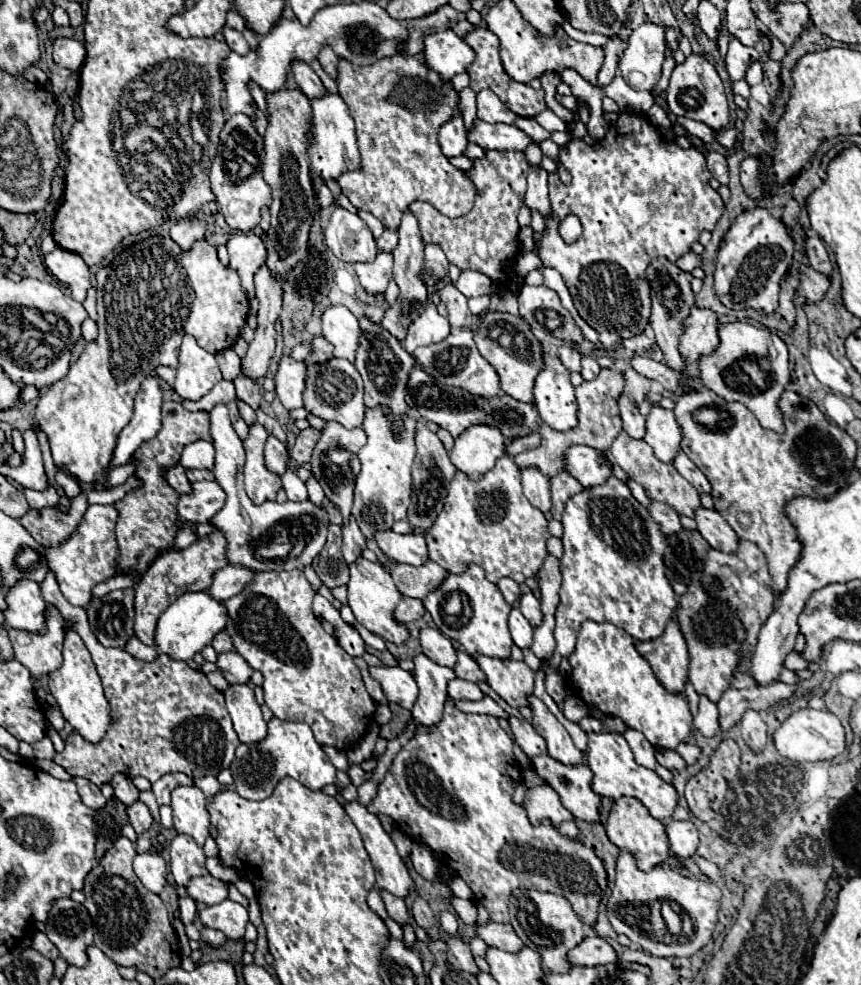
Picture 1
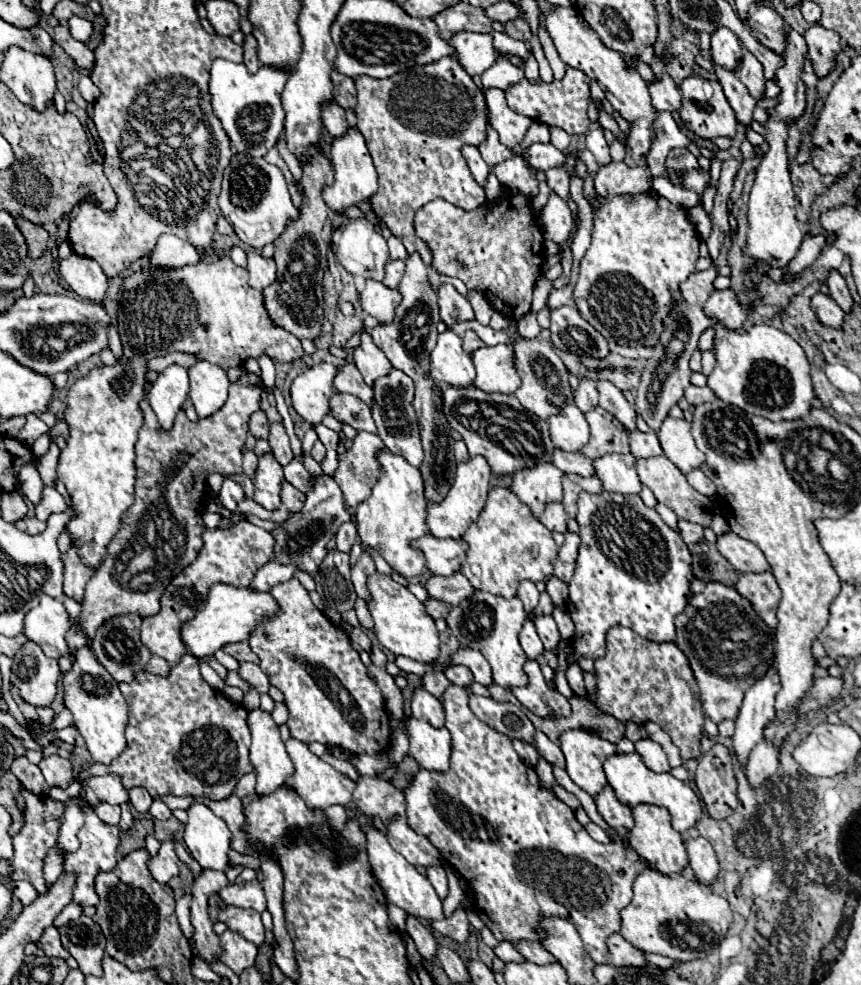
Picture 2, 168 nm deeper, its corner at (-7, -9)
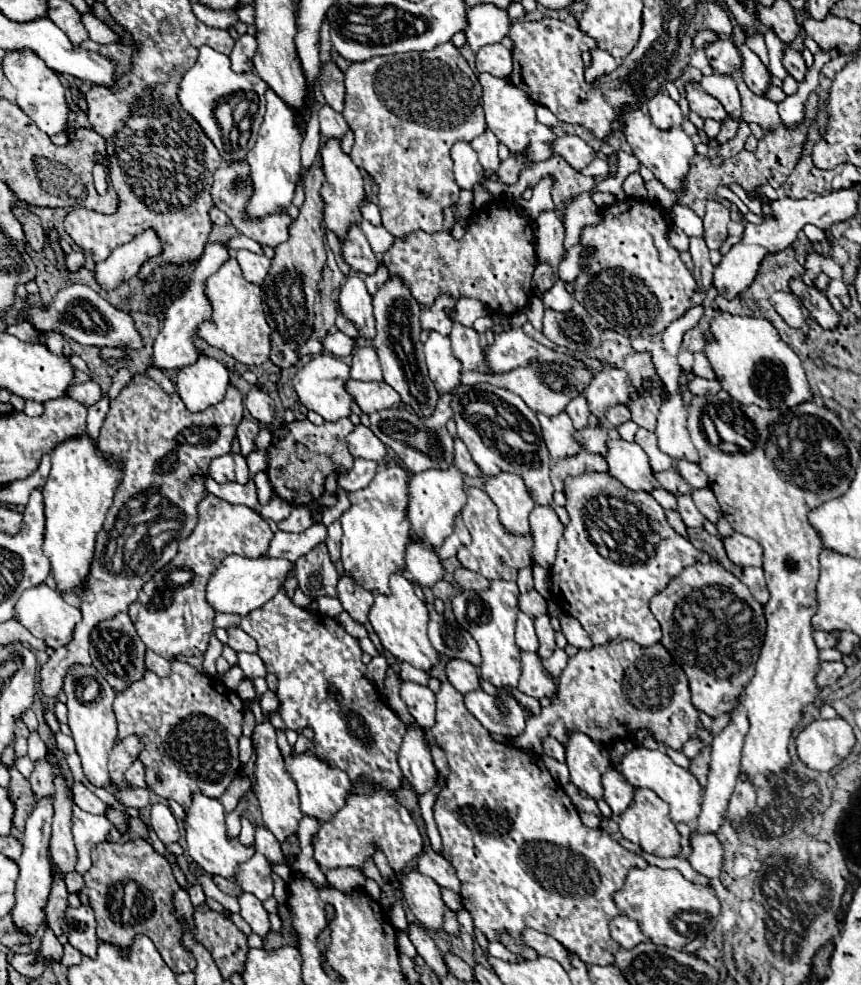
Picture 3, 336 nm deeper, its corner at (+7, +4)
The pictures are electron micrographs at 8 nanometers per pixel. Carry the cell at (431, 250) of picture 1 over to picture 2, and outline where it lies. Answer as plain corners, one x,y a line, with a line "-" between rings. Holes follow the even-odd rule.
452,286
438,288
438,304
440,304
440,318
446,322
446,326
452,326
454,322
475,319
468,300
462,298

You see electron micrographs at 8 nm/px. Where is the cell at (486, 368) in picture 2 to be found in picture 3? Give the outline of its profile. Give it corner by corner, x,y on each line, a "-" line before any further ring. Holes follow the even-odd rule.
520,311
518,315
512,315
514,329
496,335
494,345
486,349
486,361
494,373
506,373
516,367
528,367
532,361
538,363
568,363
574,369
584,369
584,361
564,355
560,351
548,349
540,345
538,341
530,339
524,331
522,325
526,323
526,315

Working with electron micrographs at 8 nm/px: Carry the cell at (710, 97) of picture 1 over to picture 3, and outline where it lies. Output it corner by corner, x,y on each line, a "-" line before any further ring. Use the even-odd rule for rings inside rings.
688,85
686,91
688,91
690,109
696,111
702,119
724,121
724,119
728,117
726,111
724,111
724,105
722,105
718,99
714,99
714,97
710,97
710,95
706,95
706,93
700,93
700,89
694,87
694,85

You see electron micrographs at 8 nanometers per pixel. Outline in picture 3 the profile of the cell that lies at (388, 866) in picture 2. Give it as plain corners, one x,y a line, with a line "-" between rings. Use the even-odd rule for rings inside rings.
410,871
406,875
394,873
394,881
400,883
404,899
416,921
426,927
426,931
442,931
448,907
436,881
418,871

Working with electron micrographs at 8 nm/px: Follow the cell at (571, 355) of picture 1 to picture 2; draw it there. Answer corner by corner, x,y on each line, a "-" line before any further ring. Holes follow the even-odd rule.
578,376
578,380
580,380
580,388
574,392
574,400
576,400
576,406
582,412
588,412
588,410
592,410
592,408
598,406
596,384
588,376

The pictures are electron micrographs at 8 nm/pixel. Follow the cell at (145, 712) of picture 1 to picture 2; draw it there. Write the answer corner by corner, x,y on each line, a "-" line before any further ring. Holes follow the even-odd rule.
184,654
176,666
170,668
168,676
154,676
146,670
140,670
132,682
120,682
120,692
128,704
128,726
126,726
126,750
114,758
108,766
90,762
78,772
78,780
86,784
92,776
116,774
120,776
124,788
146,788
154,798
160,794
174,796
206,796
212,800
222,800
232,794
240,776
252,772
252,762
248,758
250,732
244,720
246,710
240,704
230,702
222,692
210,688
198,670
198,660

